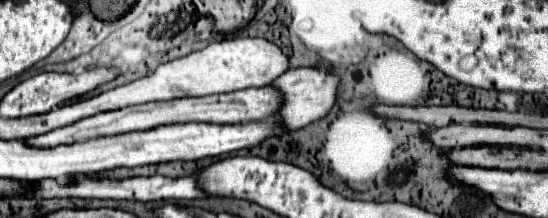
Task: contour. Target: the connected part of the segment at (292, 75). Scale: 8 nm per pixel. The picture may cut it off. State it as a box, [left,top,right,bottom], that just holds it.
[272,67,340,131]

